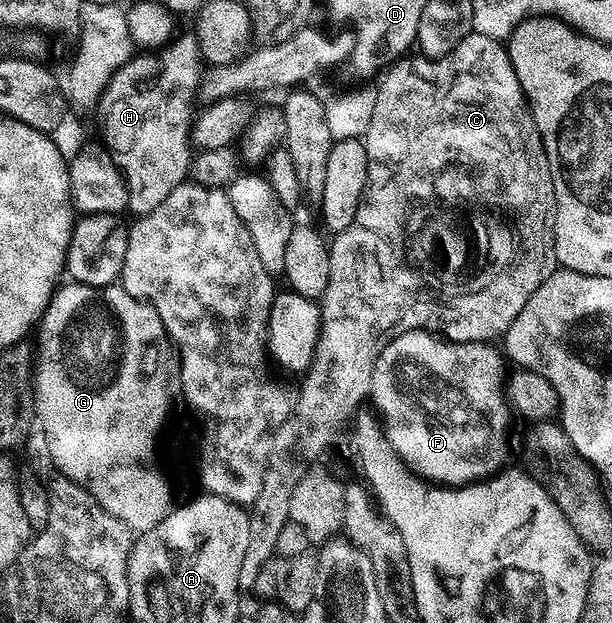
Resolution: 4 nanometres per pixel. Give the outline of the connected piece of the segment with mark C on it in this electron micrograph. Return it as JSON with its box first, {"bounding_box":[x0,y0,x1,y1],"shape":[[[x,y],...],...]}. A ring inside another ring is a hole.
{"bounding_box":[235,31,559,591],"shape":[[[470,31],[465,38],[460,41],[457,46],[450,51],[447,55],[443,55],[442,57],[435,57],[435,58],[428,58],[424,55],[416,55],[417,57],[413,57],[414,55],[405,55],[400,59],[392,62],[384,70],[385,78],[381,81],[381,86],[376,86],[375,89],[375,107],[371,111],[371,123],[367,127],[367,131],[365,132],[365,136],[363,138],[365,142],[365,150],[367,151],[367,183],[365,184],[365,200],[359,203],[359,211],[355,211],[355,219],[351,223],[351,227],[347,227],[347,231],[343,231],[342,233],[336,234],[332,238],[331,244],[328,246],[329,257],[330,257],[330,278],[327,279],[327,287],[325,289],[325,293],[319,298],[319,304],[321,306],[321,333],[317,336],[317,346],[315,347],[315,355],[313,356],[313,363],[309,367],[308,371],[304,374],[303,380],[305,382],[301,385],[301,393],[300,389],[299,392],[296,394],[295,402],[292,407],[291,412],[289,412],[288,419],[281,423],[277,428],[273,430],[270,434],[269,438],[269,447],[268,447],[268,466],[264,469],[263,475],[263,486],[262,490],[259,491],[259,498],[253,502],[251,506],[252,513],[249,516],[249,523],[248,523],[248,539],[247,539],[247,548],[244,551],[243,555],[243,563],[240,565],[240,571],[235,575],[235,581],[238,585],[238,588],[246,589],[246,591],[252,590],[252,587],[255,583],[255,579],[258,578],[259,571],[262,570],[263,563],[267,562],[276,554],[276,548],[278,543],[279,533],[282,531],[282,527],[285,526],[286,522],[290,520],[290,513],[292,510],[291,505],[291,498],[293,496],[293,488],[294,484],[290,481],[290,479],[295,475],[298,474],[303,468],[311,465],[311,460],[308,459],[305,453],[303,453],[301,440],[303,435],[305,435],[305,431],[307,431],[307,427],[309,427],[309,421],[315,417],[323,417],[325,419],[325,423],[327,423],[327,419],[335,419],[335,417],[339,417],[339,413],[343,415],[343,407],[341,407],[341,411],[337,411],[335,409],[335,405],[353,405],[349,409],[349,413],[354,416],[358,410],[362,408],[363,399],[369,397],[369,388],[371,387],[371,379],[373,378],[373,365],[379,359],[379,355],[383,351],[383,347],[387,347],[390,345],[395,338],[399,335],[403,335],[407,331],[411,331],[412,329],[423,329],[426,331],[432,331],[438,335],[446,335],[450,340],[453,341],[484,341],[486,343],[493,343],[496,342],[498,339],[504,338],[505,332],[511,327],[511,323],[515,323],[515,315],[519,315],[519,311],[523,311],[523,307],[525,306],[525,300],[534,293],[535,290],[540,287],[546,279],[548,279],[554,271],[559,268],[557,263],[557,256],[553,251],[553,238],[550,233],[550,225],[551,225],[551,218],[553,216],[554,211],[554,203],[553,203],[553,184],[551,183],[551,171],[549,170],[549,164],[547,163],[547,155],[545,154],[545,148],[543,147],[543,143],[541,142],[541,136],[537,134],[537,128],[533,126],[533,117],[529,113],[529,102],[525,100],[525,93],[521,89],[521,84],[519,83],[519,79],[515,75],[515,71],[513,70],[513,64],[511,63],[511,59],[509,58],[509,50],[506,48],[504,44],[500,40],[495,38],[488,38],[487,35],[481,35],[474,31]]]}

